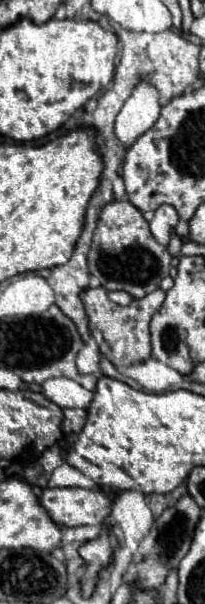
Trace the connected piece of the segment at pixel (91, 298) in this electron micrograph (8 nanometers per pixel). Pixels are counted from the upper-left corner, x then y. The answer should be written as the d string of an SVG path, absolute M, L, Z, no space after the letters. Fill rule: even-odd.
M89 287L89 289L81 291L81 301L83 301L85 313L89 319L89 331L91 331L93 339L97 341L103 357L109 359L115 367L129 367L133 363L147 361L151 357L149 321L151 321L151 315L161 307L163 299L165 299L165 293L161 289L157 289L141 299L135 299L131 305L121 307L107 297L105 287Z

